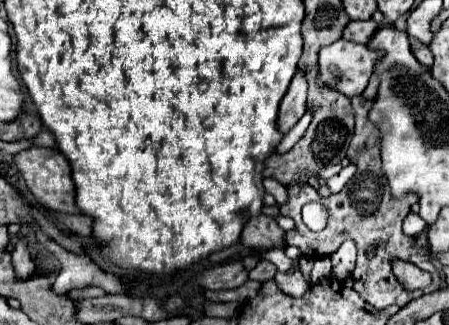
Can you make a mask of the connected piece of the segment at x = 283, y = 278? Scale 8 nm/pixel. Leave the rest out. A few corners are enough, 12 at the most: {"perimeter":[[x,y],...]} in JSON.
{"perimeter":[[296,269],[292,273],[276,273],[278,287],[300,297],[308,283]]}

